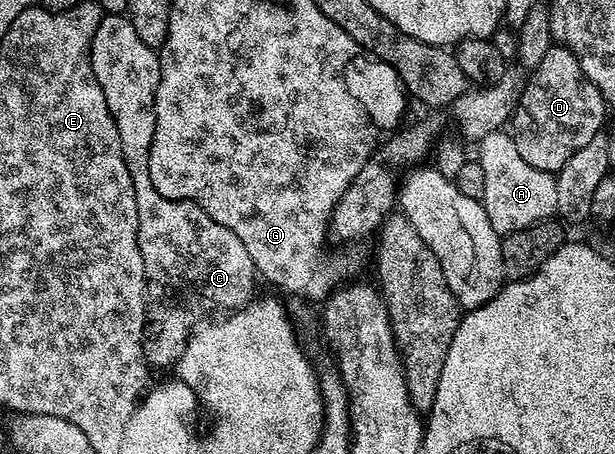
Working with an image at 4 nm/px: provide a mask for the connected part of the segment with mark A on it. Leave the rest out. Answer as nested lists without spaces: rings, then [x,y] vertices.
[[[507,131],[486,134],[486,138],[478,141],[478,148],[482,174],[486,174],[486,194],[482,203],[494,230],[507,234],[525,227],[526,222],[546,220],[557,215],[558,186],[555,175],[538,170],[523,160]]]

